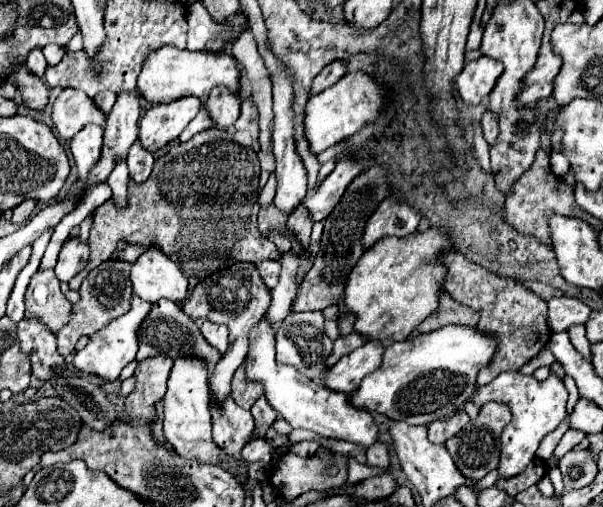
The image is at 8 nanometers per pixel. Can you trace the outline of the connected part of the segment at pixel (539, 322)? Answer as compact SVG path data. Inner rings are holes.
M457 252L447 256L447 268L449 274L445 280L445 290L457 302L477 310L481 314L479 328L485 332L495 332L499 340L493 362L489 362L489 368L483 368L481 376L477 378L479 386L489 384L505 370L519 370L549 344L551 330L547 324L547 302L541 300L535 292L519 282L513 282L511 278L501 278L487 268L469 262L463 254Z

